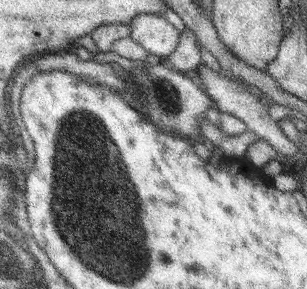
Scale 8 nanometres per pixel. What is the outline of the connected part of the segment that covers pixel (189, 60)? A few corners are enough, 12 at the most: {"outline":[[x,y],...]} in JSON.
{"outline":[[185,28],[161,64],[183,74],[203,65],[195,33]]}

